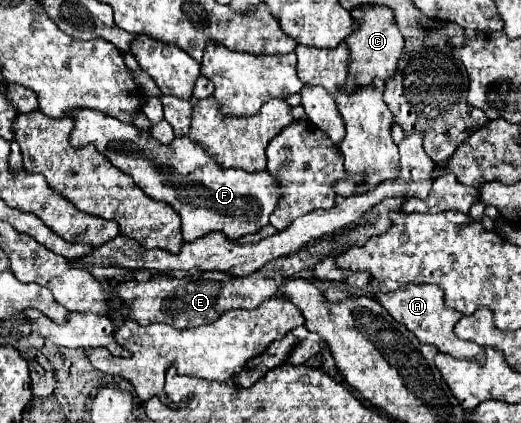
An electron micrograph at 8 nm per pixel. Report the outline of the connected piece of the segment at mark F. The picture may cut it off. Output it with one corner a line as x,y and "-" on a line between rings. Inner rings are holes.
82,109
70,117
74,119
74,131
70,137
72,145
82,147
94,143
96,149
108,157
112,165
128,173
146,195
178,209
184,241
196,241
212,231
224,233
230,241
258,233
268,225
270,213
274,213
282,197
282,185
268,169
256,173
222,169
218,161
188,135
176,137
170,145
164,145
154,139
150,131
100,115
98,111

